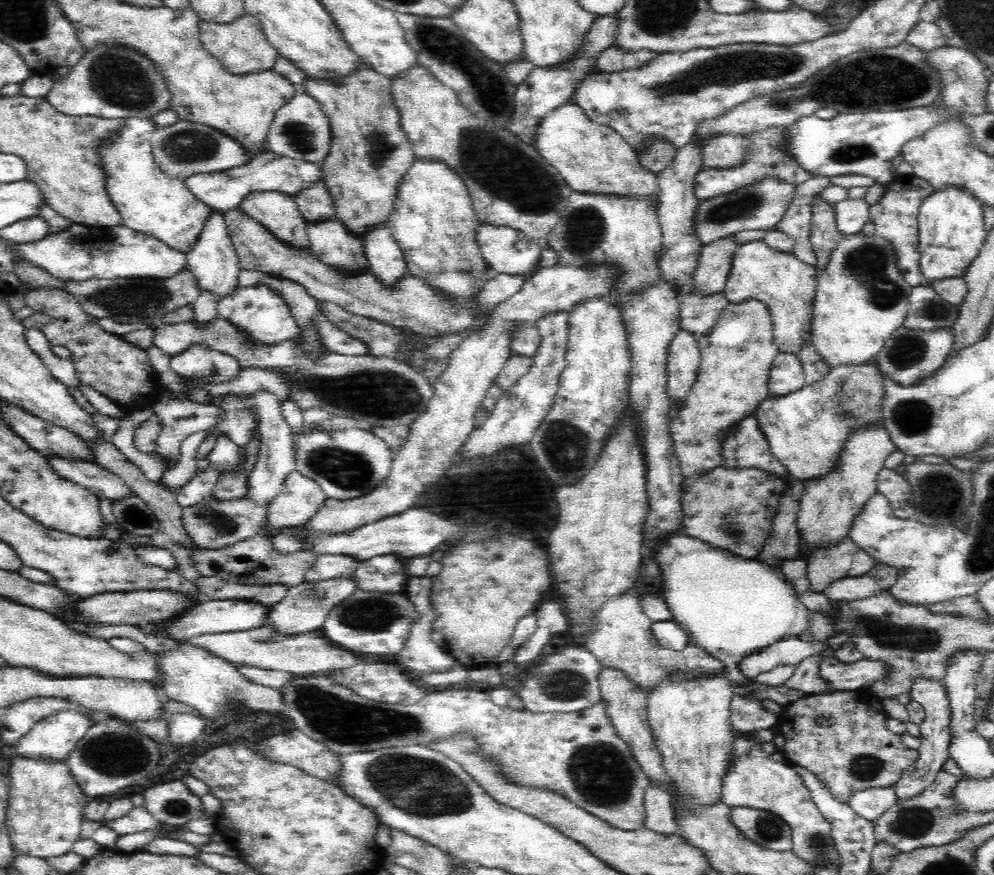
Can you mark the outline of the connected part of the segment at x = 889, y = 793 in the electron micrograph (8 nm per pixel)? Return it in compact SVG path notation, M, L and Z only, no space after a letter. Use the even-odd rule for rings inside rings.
M894 786L892 788L872 788L872 790L858 792L854 794L849 805L860 816L878 822L878 818L884 818L886 812L898 802L893 788Z

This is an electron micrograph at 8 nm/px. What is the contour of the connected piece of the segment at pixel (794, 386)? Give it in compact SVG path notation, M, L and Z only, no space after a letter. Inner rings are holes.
M778 354L769 374L772 398L784 398L800 392L807 385L801 360L793 354Z

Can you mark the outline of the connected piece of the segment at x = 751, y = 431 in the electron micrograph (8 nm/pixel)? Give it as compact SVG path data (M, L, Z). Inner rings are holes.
M751 416L726 435L722 452L726 455L724 465L730 467L756 465L762 469L770 469L778 475L787 472L785 466L775 459L766 433L755 416Z

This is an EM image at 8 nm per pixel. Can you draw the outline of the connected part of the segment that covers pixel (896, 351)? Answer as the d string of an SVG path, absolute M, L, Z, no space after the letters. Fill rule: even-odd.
M942 328L934 332L902 329L893 332L893 335L884 343L882 350L875 356L874 361L884 373L885 380L893 382L900 388L916 388L932 378L936 372L940 372L940 368L949 358L952 347L953 335L950 328Z

